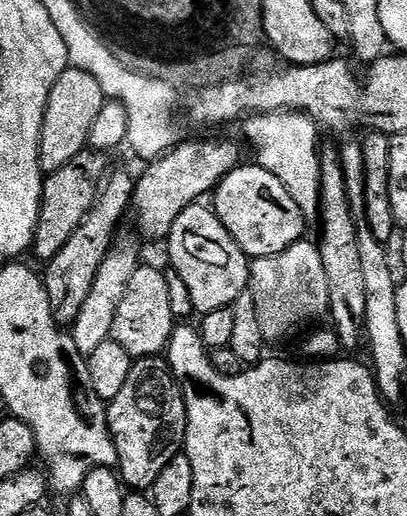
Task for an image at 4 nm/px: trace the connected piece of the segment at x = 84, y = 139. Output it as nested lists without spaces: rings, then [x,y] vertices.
[[[69,66],[58,78],[52,96],[48,100],[48,109],[44,115],[44,133],[40,139],[40,162],[45,173],[66,166],[78,154],[89,147],[88,139],[106,97],[102,86],[94,75],[86,70]]]

